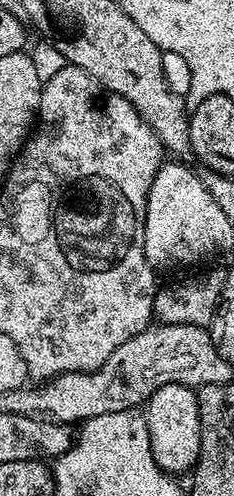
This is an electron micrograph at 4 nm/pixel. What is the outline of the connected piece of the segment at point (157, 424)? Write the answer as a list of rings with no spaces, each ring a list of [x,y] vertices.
[[[169,383],[145,403],[145,416],[149,427],[149,447],[157,467],[172,475],[190,474],[195,468],[201,451],[201,419],[199,394],[192,386]]]

